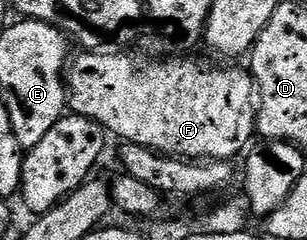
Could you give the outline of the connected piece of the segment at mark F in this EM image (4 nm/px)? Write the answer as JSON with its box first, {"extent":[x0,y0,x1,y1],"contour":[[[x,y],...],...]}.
{"extent":[65,51,257,161],"contour":[[[83,51],[76,61],[74,58],[70,62],[65,80],[69,109],[74,116],[96,121],[108,134],[116,133],[120,142],[140,145],[152,149],[154,153],[164,153],[167,157],[181,157],[188,161],[231,161],[252,144],[257,133],[257,86],[246,68],[214,69],[191,57],[171,57],[168,61],[155,61],[152,65],[138,65],[133,58],[123,53],[107,52]]]}

